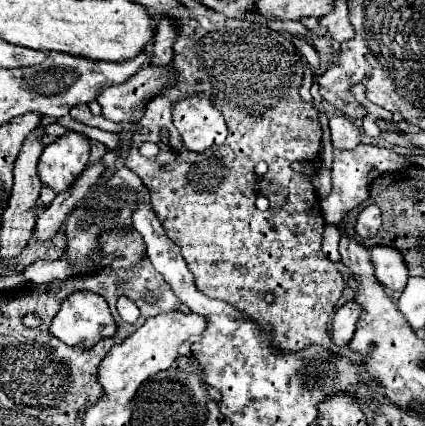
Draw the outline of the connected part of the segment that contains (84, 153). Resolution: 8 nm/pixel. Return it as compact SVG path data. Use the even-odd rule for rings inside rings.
M67 131L55 143L43 149L37 175L41 183L55 193L67 191L83 173L89 159L89 139L81 133Z

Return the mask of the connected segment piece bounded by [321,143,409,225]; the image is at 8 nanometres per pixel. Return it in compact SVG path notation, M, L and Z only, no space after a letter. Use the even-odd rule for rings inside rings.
M357 145L351 151L341 151L335 149L333 151L333 167L331 167L331 175L333 175L333 189L329 193L329 197L325 197L321 201L321 211L327 223L331 225L339 225L339 221L343 219L343 215L347 211L351 211L353 207L357 207L359 203L363 203L369 197L369 177L367 173L377 167L381 173L393 173L399 171L403 167L407 167L409 161L401 155L397 155L391 149L385 147L377 147L377 145Z

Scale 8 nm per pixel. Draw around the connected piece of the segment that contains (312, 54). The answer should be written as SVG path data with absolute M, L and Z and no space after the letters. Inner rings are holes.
M289 35L289 39L295 43L295 47L299 47L299 51L303 53L303 57L305 57L305 59L307 59L307 63L311 65L311 71L313 71L313 75L321 75L321 65L319 65L317 51L315 51L311 45L307 45L305 41L297 39L297 37L291 37L291 35Z

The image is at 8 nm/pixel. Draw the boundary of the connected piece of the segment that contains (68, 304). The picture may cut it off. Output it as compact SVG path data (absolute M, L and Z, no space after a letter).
M79 291L79 293L73 293L69 299L63 301L63 305L61 305L59 313L55 315L49 331L51 331L51 335L55 335L63 343L67 343L69 347L85 343L85 349L91 349L101 339L115 337L117 335L117 323L115 323L113 315L109 311L109 305L105 303L103 297Z

